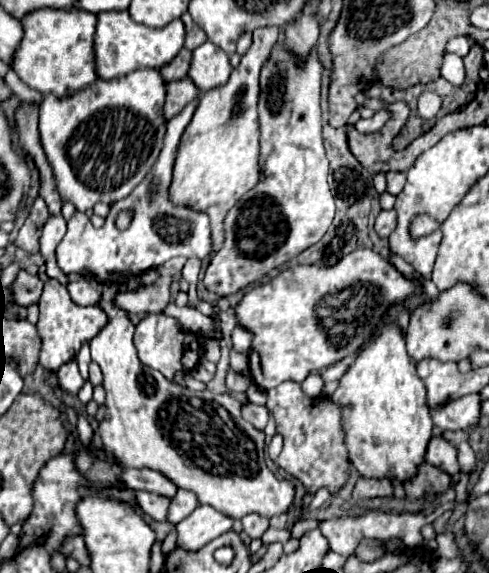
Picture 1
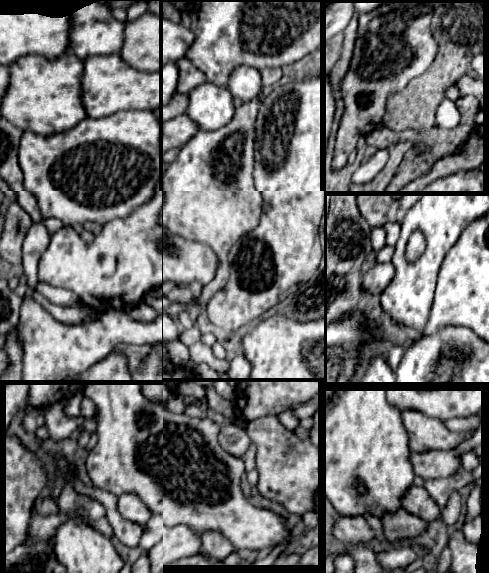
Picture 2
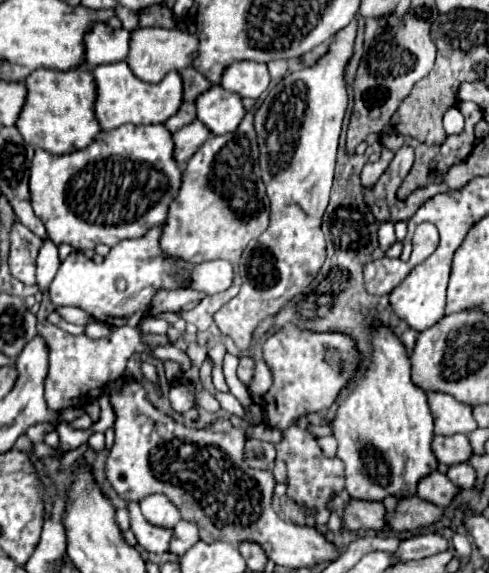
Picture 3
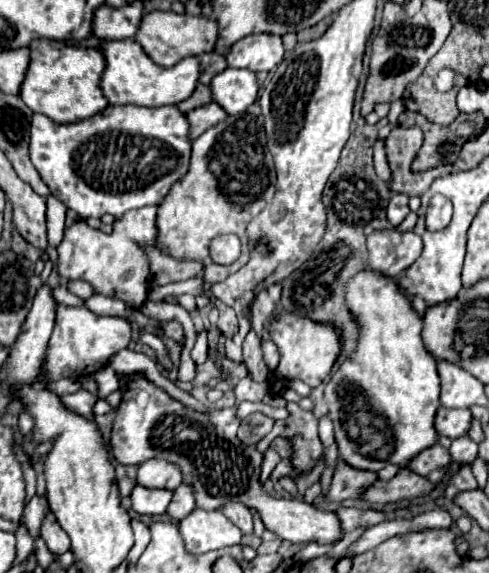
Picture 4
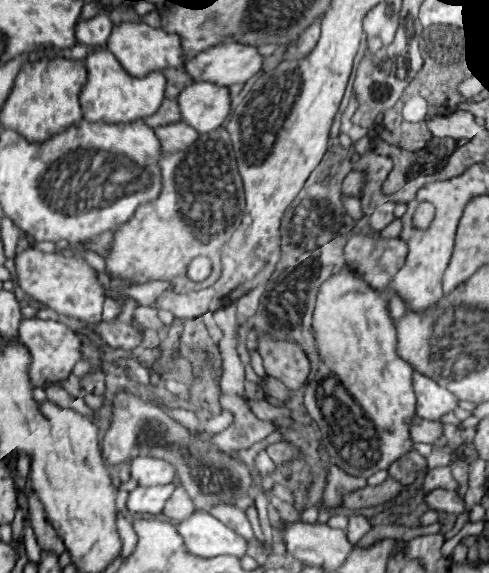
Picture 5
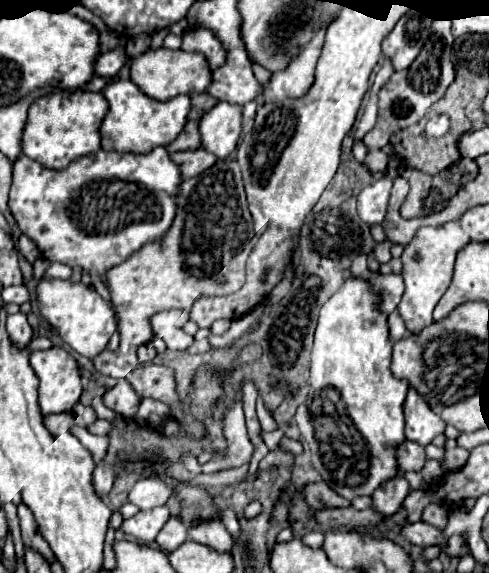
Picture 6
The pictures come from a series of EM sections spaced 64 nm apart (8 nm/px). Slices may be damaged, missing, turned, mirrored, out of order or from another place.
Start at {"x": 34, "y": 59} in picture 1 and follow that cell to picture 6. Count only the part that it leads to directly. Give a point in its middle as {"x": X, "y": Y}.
{"x": 65, "y": 126}

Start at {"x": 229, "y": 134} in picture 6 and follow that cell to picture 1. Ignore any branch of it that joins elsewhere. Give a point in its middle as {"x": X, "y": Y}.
{"x": 209, "y": 66}

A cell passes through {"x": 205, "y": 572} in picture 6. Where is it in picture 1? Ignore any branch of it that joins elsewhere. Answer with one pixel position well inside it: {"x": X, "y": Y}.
{"x": 205, "y": 523}

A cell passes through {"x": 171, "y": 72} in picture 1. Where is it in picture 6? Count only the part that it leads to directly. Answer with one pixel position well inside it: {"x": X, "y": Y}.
{"x": 189, "y": 139}

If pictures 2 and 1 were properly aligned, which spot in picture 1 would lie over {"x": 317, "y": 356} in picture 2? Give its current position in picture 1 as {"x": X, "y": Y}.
{"x": 336, "y": 312}

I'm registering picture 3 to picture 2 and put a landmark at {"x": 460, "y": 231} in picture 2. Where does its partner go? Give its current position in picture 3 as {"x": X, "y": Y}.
{"x": 469, "y": 232}

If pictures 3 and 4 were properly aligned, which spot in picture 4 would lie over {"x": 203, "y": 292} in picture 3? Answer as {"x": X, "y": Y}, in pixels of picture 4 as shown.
{"x": 208, "y": 263}

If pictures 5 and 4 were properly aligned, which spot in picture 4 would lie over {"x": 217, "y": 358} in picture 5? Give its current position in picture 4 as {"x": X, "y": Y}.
{"x": 239, "y": 355}

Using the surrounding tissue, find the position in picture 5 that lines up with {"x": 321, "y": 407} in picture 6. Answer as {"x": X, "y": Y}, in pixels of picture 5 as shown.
{"x": 324, "y": 386}

